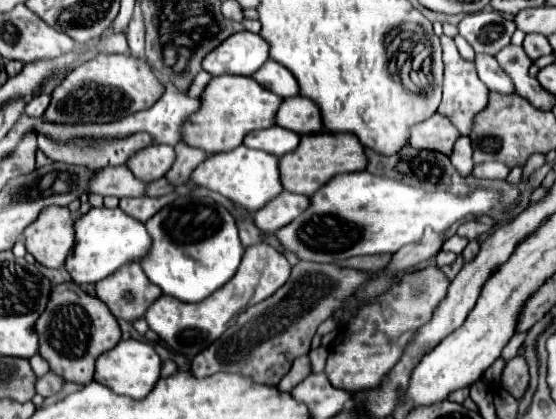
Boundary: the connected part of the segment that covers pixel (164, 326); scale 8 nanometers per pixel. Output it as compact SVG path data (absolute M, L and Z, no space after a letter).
M256 244L256 246L246 248L238 272L232 276L228 284L224 284L218 292L214 292L214 296L208 296L206 300L196 302L196 304L186 304L172 296L162 294L146 310L144 318L150 330L154 330L172 348L182 350L188 356L196 356L198 352L208 348L228 328L228 322L234 318L236 312L240 314L244 308L266 300L278 288L282 288L286 280L290 278L290 272L292 272L292 266L284 258L284 254L280 254L276 248L268 244Z

